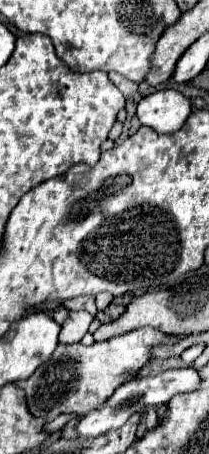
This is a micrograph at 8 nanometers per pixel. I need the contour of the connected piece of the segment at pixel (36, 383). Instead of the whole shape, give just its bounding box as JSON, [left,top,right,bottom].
[16,328,180,422]

